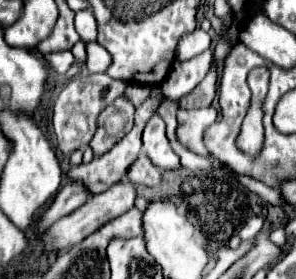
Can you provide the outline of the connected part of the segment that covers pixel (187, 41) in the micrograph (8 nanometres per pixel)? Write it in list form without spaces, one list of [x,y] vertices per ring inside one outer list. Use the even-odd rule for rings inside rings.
[[[197,27],[193,32],[183,35],[183,38],[179,41],[176,51],[176,60],[189,60],[208,50],[210,46],[210,35]]]

